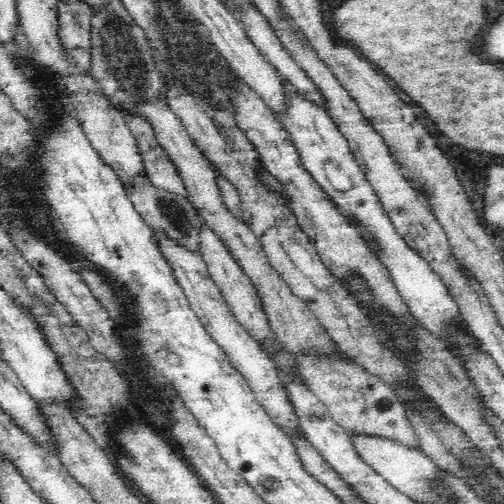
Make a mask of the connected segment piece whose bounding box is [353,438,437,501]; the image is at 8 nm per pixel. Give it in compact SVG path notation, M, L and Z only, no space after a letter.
M353 438L353 440L356 443L356 451L364 458L364 461L372 466L374 471L384 476L392 486L413 498L414 501L416 498L425 498L431 495L428 485L425 484L425 479L432 476L437 467L430 458L425 456L425 453L410 451L404 449L402 445L392 444L392 442L377 441L376 438Z

